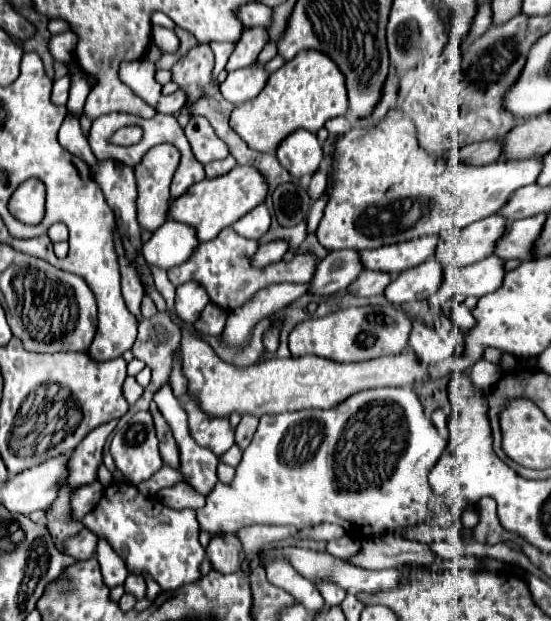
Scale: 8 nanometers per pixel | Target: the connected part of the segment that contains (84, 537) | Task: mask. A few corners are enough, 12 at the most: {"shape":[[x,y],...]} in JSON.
{"shape":[[83,528],[65,548],[77,560],[95,556],[97,536]]}

